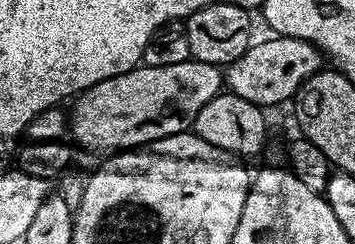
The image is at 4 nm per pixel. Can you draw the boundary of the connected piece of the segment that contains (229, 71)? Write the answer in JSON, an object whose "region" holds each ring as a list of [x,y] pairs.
{"region":[[[279,35],[269,38],[269,41],[257,40],[249,45],[248,50],[226,69],[227,92],[261,107],[280,105],[283,101],[291,102],[301,85],[322,68],[321,50],[308,41]]]}

